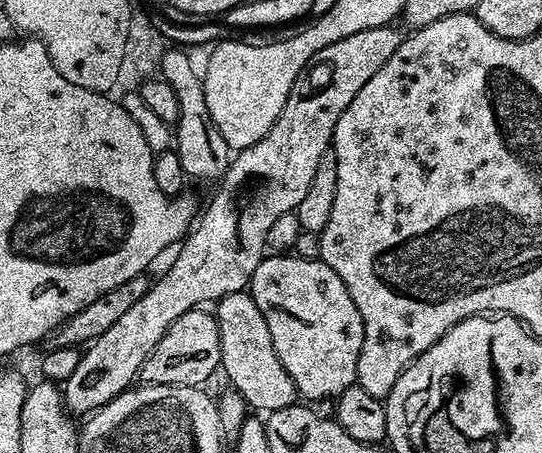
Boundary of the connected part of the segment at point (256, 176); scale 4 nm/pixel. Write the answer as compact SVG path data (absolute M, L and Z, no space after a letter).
M391 24L380 28L364 28L364 32L344 36L344 40L336 40L336 44L328 44L310 57L309 64L296 76L284 100L284 108L280 108L280 116L276 116L276 124L272 124L272 128L268 128L268 132L256 140L256 144L241 147L231 157L230 166L217 183L219 186L214 199L207 204L203 214L201 211L196 225L182 239L177 247L178 255L167 268L166 275L155 286L153 283L144 292L144 296L140 296L140 300L136 300L136 304L132 304L132 308L128 308L128 312L124 312L124 316L120 316L120 320L116 320L116 324L104 332L104 336L95 338L81 351L76 370L61 387L62 401L71 415L89 415L108 404L117 394L130 389L135 379L141 375L142 365L158 346L164 332L168 332L170 325L184 316L184 312L206 304L202 302L217 303L218 299L249 287L252 272L256 272L268 250L265 242L268 228L279 216L297 211L300 200L304 200L312 184L312 176L316 168L320 168L324 152L331 149L336 120L340 120L340 116L344 116L344 108L356 100L356 92L360 92L360 88L364 88L364 84L368 84L368 80L372 80L372 76L376 76L384 64L388 64L392 52L400 48L404 34L396 27Z

